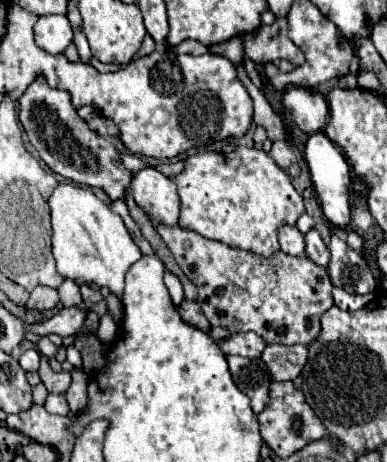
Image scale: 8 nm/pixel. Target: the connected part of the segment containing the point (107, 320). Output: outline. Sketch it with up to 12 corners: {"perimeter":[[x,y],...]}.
{"perimeter":[[111,314],[101,318],[97,338],[101,342],[113,340],[119,326]]}

